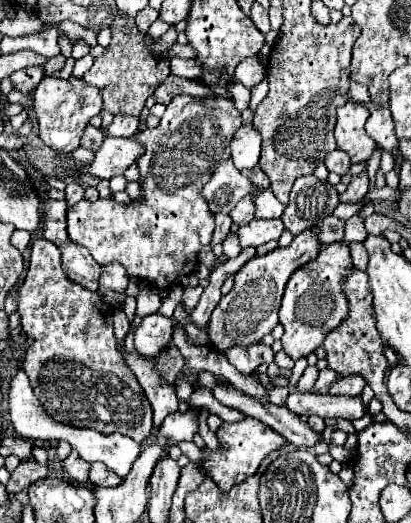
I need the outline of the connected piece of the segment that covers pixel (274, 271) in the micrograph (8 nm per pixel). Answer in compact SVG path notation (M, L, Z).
M307 229L299 233L291 245L287 247L277 247L275 251L263 255L263 257L253 257L235 273L235 285L233 289L221 297L219 305L215 307L215 313L211 315L209 321L209 339L211 346L219 351L224 352L231 345L251 345L263 339L263 335L271 333L273 327L279 323L277 311L281 305L281 297L285 291L285 285L289 277L303 267L305 263L313 261L321 251L321 241L317 237L317 229Z

